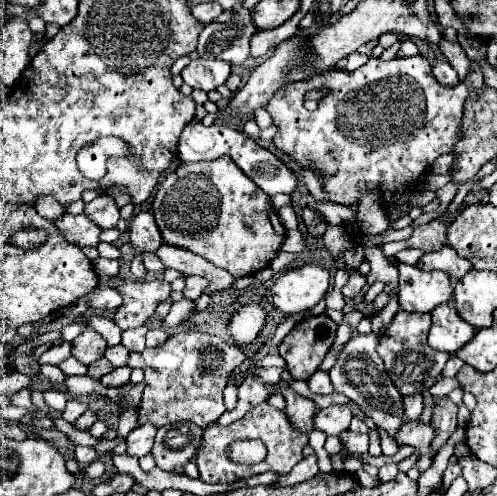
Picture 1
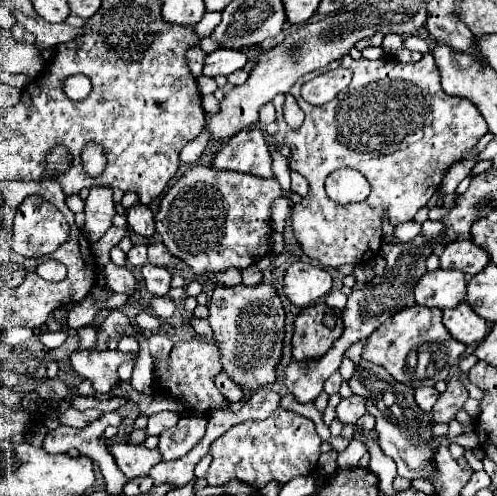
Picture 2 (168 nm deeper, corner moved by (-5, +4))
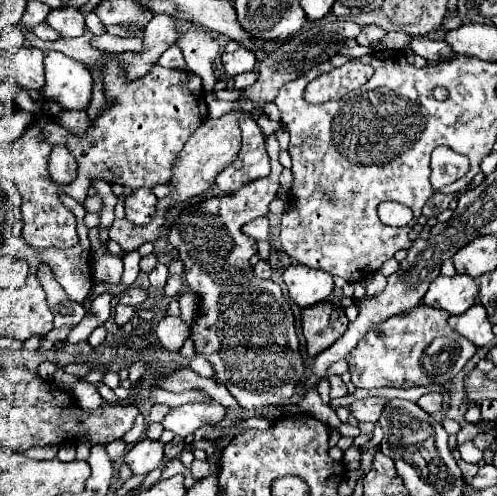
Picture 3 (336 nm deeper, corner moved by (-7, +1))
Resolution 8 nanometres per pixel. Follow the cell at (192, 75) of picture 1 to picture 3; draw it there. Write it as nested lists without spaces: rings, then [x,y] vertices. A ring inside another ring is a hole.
[[[237,48],[235,52],[221,56],[221,62],[223,62],[223,68],[229,76],[237,76],[243,72],[251,72],[257,64],[257,58],[253,52],[245,50],[245,48]]]

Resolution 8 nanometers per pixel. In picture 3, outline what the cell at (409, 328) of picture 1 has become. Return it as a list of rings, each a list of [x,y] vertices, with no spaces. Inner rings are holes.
[[[419,304],[407,314],[397,314],[395,318],[371,326],[371,330],[359,340],[357,348],[345,358],[353,384],[357,388],[373,390],[385,386],[413,388],[451,382],[473,358],[477,346],[461,334],[455,334],[447,324],[447,318],[447,312]]]

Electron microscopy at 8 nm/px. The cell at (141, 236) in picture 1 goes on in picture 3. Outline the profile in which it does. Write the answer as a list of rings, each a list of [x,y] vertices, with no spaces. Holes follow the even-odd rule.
[[[137,188],[133,190],[127,200],[125,200],[125,212],[131,222],[137,226],[145,226],[151,220],[151,214],[155,212],[155,194],[147,188]]]

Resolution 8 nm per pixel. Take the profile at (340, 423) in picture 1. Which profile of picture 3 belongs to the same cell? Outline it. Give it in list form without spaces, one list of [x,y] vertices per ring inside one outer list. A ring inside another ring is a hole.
[[[363,398],[357,400],[349,410],[357,418],[357,422],[377,422],[385,406],[387,406],[385,398]]]

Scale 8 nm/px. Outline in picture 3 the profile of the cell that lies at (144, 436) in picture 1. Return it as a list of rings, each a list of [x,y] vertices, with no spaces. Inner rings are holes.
[[[189,402],[173,408],[161,424],[165,426],[165,430],[171,430],[177,436],[185,438],[205,424],[217,426],[225,418],[225,414],[225,408],[217,402]]]

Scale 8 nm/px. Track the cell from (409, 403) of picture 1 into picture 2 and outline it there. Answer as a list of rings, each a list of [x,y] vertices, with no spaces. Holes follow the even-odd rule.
[[[419,387],[419,389],[415,391],[415,401],[417,401],[417,405],[419,405],[425,413],[431,411],[431,407],[433,407],[435,401],[437,401],[437,397],[439,397],[439,393],[437,393],[435,387]]]

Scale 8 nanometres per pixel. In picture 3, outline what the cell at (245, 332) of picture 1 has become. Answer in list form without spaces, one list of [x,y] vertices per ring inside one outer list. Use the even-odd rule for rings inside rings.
[[[277,138],[265,139],[271,172],[267,178],[243,186],[239,192],[207,198],[201,204],[187,206],[177,224],[169,232],[169,242],[185,262],[185,280],[201,298],[191,340],[197,354],[203,354],[215,372],[215,380],[223,384],[233,398],[249,412],[275,406],[285,412],[289,398],[303,382],[303,360],[295,334],[295,318],[279,284],[259,280],[251,268],[251,256],[257,242],[241,232],[243,224],[269,212],[271,200],[279,190],[281,148]]]

